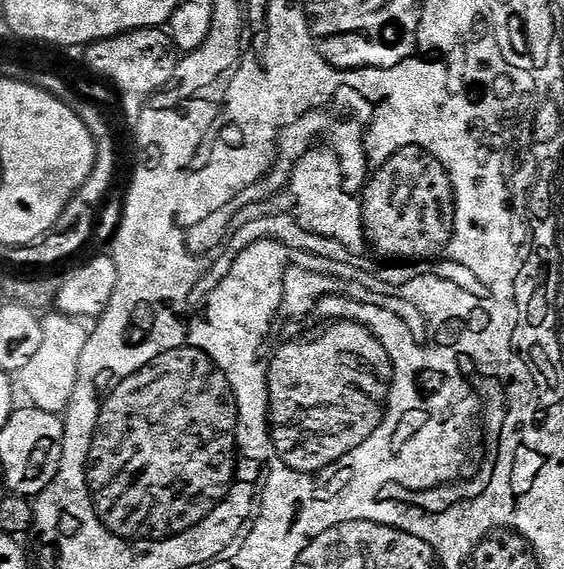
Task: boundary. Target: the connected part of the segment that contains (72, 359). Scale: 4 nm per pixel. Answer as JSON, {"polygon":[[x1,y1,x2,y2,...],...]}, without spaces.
{"polygon":[[45,315,42,326,42,346,38,346,34,358,22,366,18,374,18,384,28,395,27,403,38,410,63,414,68,411,70,398,74,398,74,382,78,382,78,358,82,358,82,346,86,346,89,329,83,328,81,321,72,316]]}

